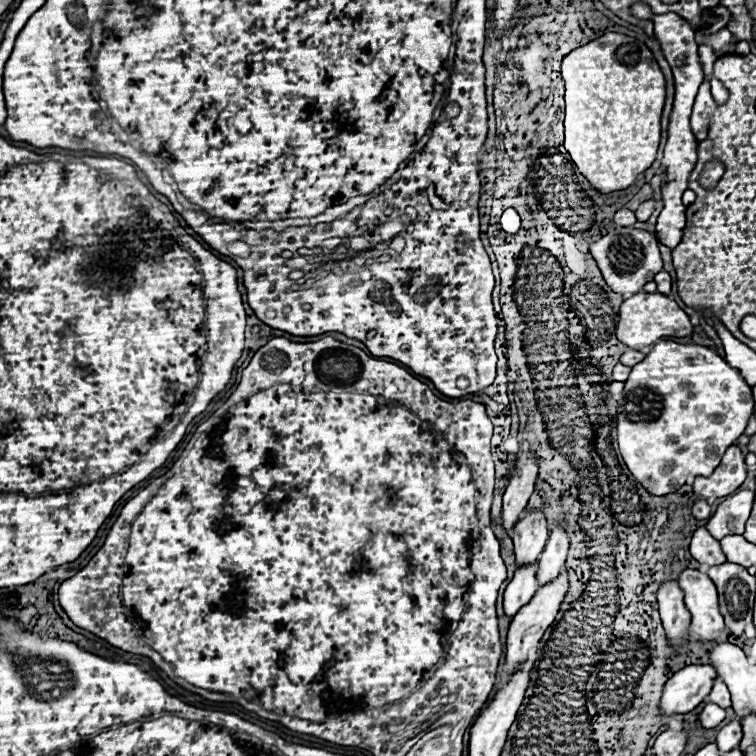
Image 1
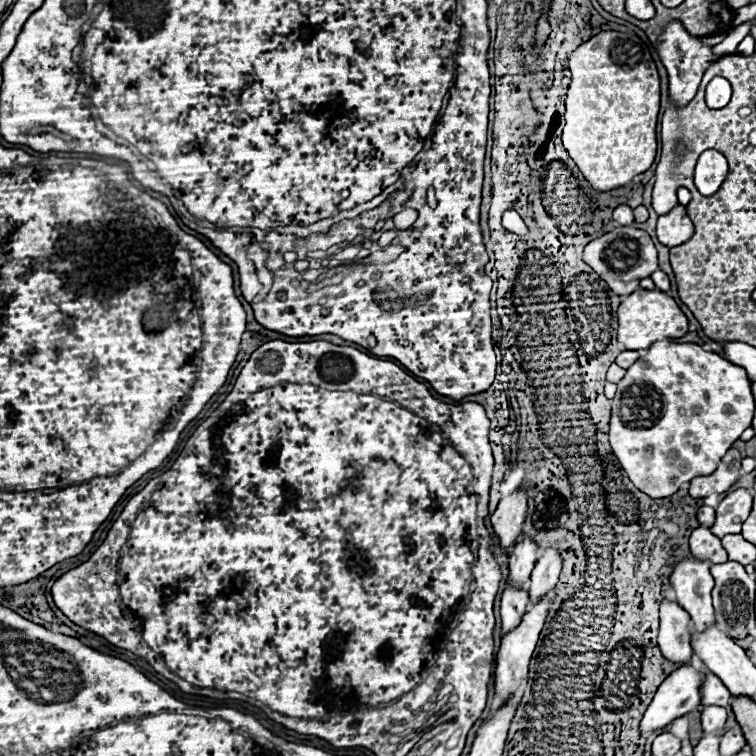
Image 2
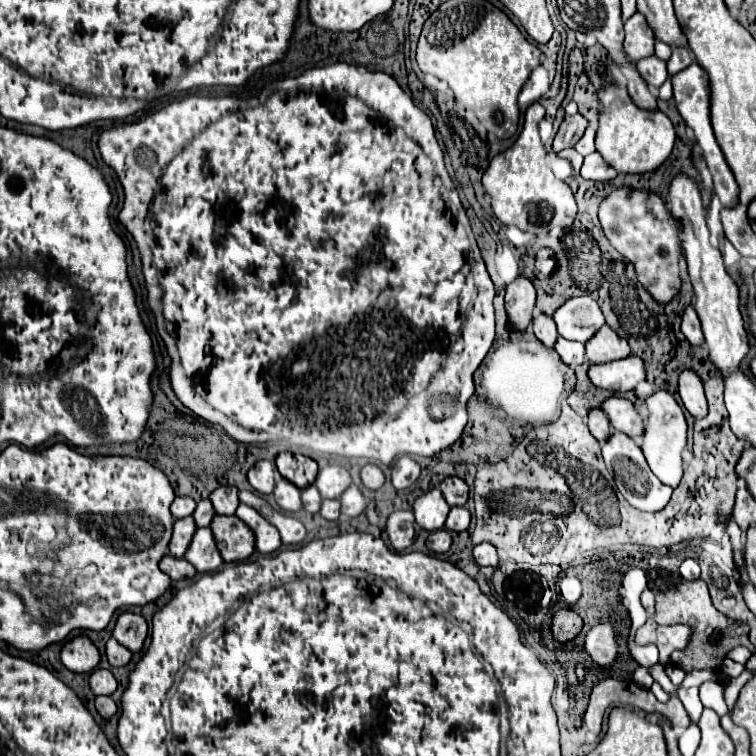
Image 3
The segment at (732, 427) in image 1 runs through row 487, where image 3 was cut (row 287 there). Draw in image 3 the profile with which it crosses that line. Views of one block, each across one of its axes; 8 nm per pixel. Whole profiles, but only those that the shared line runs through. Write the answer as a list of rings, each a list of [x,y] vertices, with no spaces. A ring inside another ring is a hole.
[[[632,186],[614,188],[598,208],[600,226],[608,242],[634,266],[638,282],[658,304],[670,304],[680,288],[680,256],[682,248],[682,224],[666,206],[664,198],[656,192],[644,192]]]

